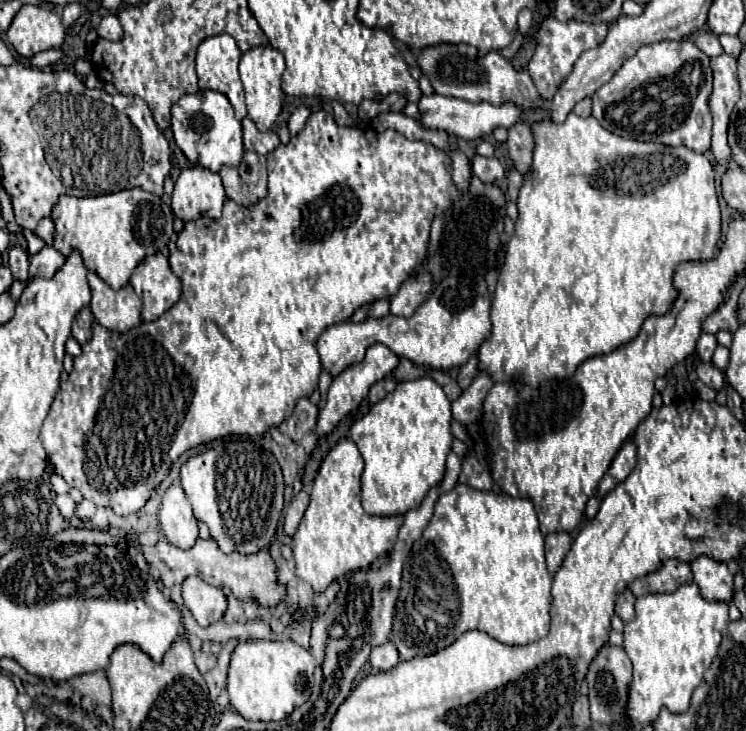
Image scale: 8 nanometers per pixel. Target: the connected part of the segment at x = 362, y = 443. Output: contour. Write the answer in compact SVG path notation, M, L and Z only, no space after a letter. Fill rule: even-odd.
M424 377L416 381L398 383L394 393L386 395L382 401L372 405L370 411L350 427L350 437L360 449L362 459L366 463L362 473L362 507L368 515L378 517L402 515L408 509L420 505L432 487L440 485L440 481L444 479L450 443L454 439L450 433L450 419L452 419L450 399L436 381Z

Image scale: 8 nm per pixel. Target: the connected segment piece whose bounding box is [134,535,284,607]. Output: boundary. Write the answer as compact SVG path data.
M160 535L160 541L154 547L140 547L140 545L134 545L134 547L138 551L142 551L146 561L160 571L162 581L164 581L166 587L170 587L172 583L182 583L190 575L196 575L196 577L202 577L210 585L228 587L238 599L254 597L264 607L274 607L276 603L280 603L284 599L284 589L276 583L274 563L272 563L272 557L270 557L268 549L262 549L254 555L240 555L240 553L224 555L212 539L208 539L208 541L198 539L192 549L182 551L182 549L170 545L164 539L164 535Z

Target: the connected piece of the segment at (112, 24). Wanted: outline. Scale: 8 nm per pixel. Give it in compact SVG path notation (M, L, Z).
M106 15L106 17L100 21L100 25L98 25L96 31L98 31L98 37L108 39L108 41L118 41L118 39L122 39L122 35L124 35L122 25L120 25L120 21L118 21L116 15Z

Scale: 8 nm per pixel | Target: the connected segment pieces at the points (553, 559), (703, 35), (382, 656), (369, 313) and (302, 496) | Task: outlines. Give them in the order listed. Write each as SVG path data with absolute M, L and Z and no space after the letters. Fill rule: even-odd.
M554 533L546 537L546 565L550 575L554 575L560 569L570 545L572 537L568 533Z
M700 31L700 33L696 33L696 35L694 35L694 43L696 43L696 47L698 47L700 51L704 51L708 57L718 57L718 55L724 53L722 47L720 47L720 43L718 43L718 37L716 37L714 33L710 33L710 31Z
M388 641L376 649L372 649L372 655L370 655L370 665L376 669L376 671L388 671L392 669L392 665L396 665L400 659L398 659L398 651L396 647Z
M378 299L378 301L362 307L358 313L366 313L366 317L386 317L390 313L390 301Z
M300 491L300 493L292 499L292 503L290 503L290 507L288 507L288 513L286 513L286 517L284 517L284 533L286 533L286 535L294 535L298 523L300 523L302 517L304 517L304 511L306 511L306 507L308 507L308 501L310 501L310 495L308 495L306 491Z

